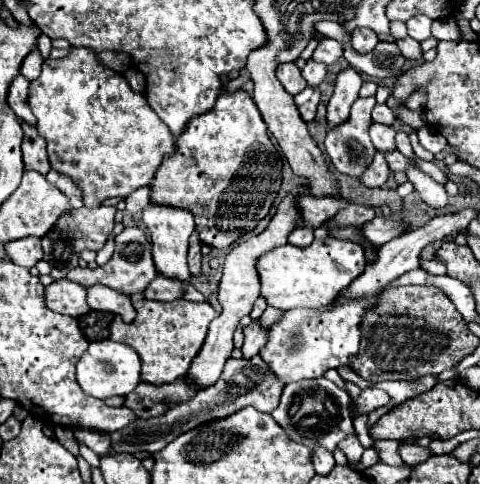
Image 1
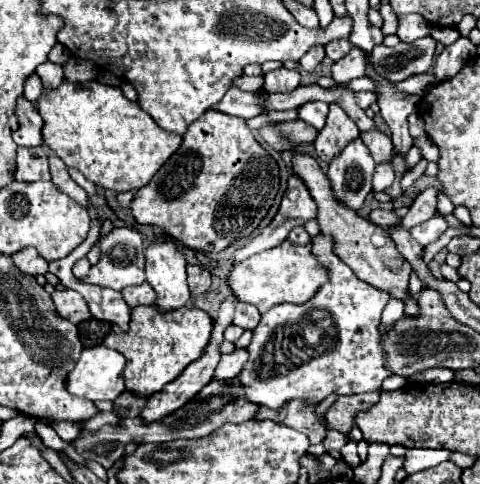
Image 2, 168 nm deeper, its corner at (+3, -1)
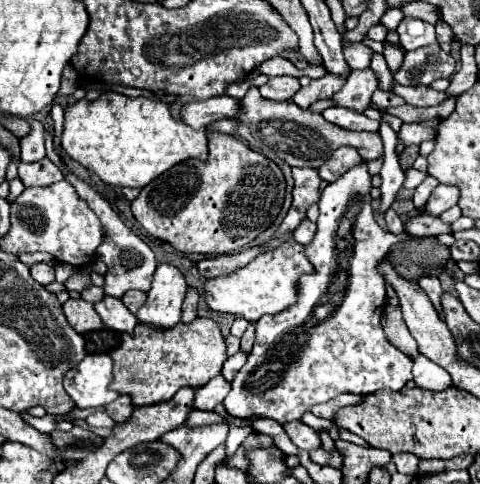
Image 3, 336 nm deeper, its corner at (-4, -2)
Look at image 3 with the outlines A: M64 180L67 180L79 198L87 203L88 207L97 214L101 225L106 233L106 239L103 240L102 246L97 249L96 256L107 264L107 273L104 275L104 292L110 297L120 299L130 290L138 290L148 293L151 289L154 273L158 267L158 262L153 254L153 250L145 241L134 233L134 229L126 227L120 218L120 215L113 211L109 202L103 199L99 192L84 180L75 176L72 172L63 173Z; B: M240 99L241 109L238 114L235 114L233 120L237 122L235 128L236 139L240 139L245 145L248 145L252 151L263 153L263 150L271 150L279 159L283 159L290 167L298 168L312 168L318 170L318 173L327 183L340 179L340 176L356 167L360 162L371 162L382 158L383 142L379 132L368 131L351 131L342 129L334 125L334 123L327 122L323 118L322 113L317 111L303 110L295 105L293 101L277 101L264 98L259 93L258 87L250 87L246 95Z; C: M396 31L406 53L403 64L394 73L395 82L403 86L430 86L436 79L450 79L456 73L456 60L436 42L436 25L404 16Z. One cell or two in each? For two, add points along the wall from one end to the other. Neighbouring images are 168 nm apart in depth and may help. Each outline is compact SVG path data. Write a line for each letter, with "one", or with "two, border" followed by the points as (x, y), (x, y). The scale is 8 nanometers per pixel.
A: one
B: two, border (363, 161), (351, 146), (341, 145), (318, 169)
C: two, border (435, 42), (420, 46), (405, 51)

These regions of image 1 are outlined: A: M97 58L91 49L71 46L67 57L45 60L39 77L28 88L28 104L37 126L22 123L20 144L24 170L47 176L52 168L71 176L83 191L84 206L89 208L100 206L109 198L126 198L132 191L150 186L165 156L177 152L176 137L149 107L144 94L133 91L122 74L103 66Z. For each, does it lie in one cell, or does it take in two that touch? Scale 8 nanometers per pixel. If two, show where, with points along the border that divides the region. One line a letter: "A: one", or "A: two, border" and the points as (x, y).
A: two, border (36, 127), (37, 132), (45, 142), (48, 161), (52, 167)

